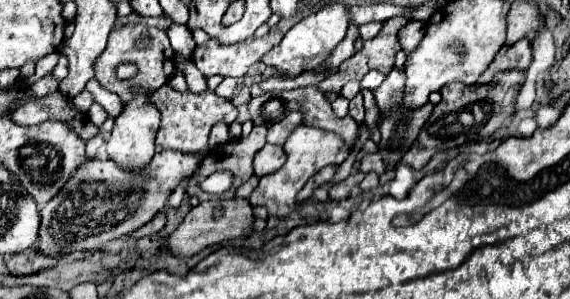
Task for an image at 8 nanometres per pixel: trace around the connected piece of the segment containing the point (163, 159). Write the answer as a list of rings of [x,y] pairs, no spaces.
[[[162,150],[150,162],[146,176],[130,176],[122,172],[114,162],[88,160],[82,168],[64,184],[62,192],[40,210],[40,244],[38,252],[44,256],[70,256],[104,248],[110,240],[132,234],[158,212],[164,210],[172,190],[188,176],[192,176],[208,150],[202,152],[178,152]]]

